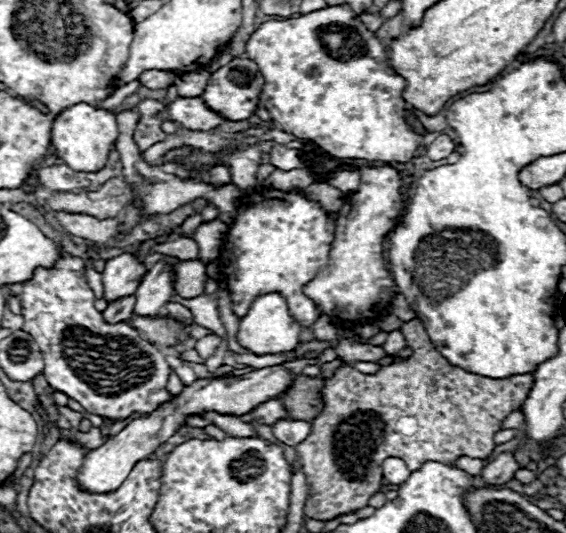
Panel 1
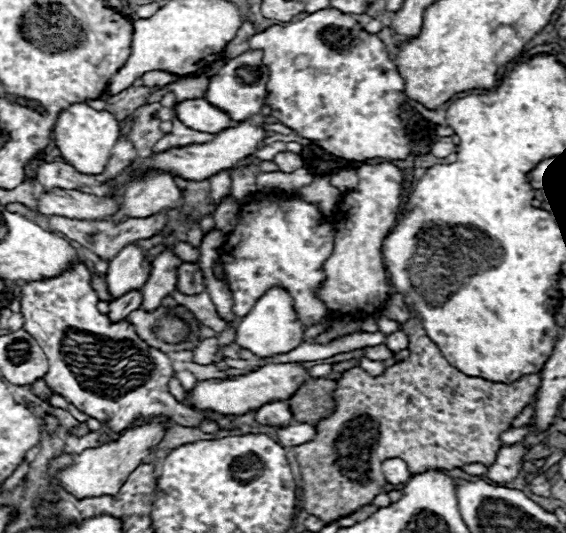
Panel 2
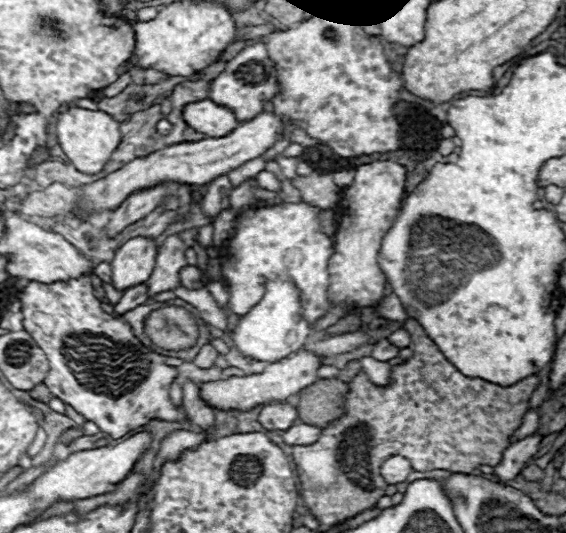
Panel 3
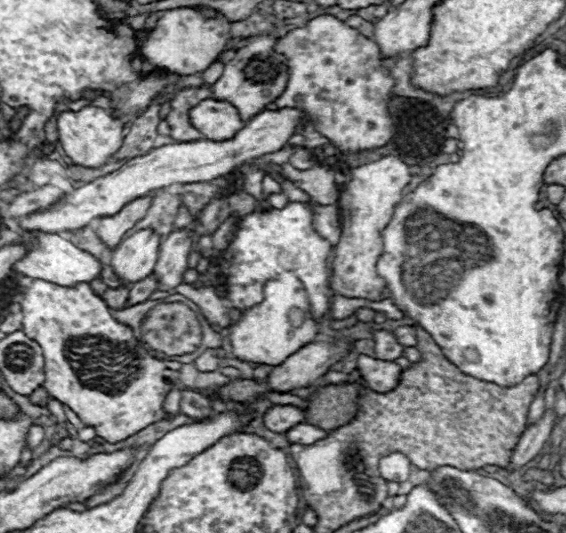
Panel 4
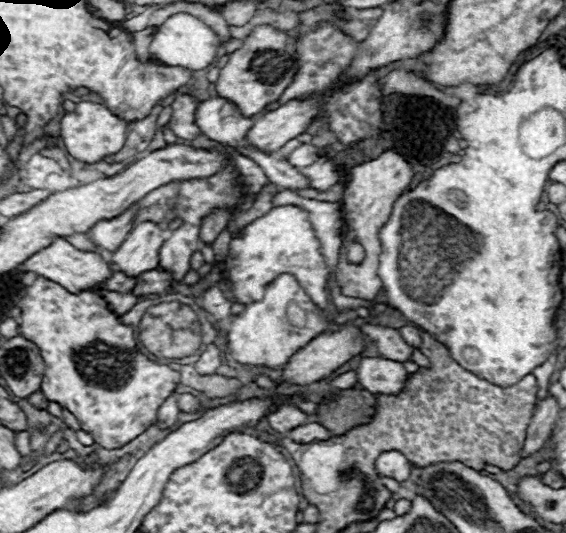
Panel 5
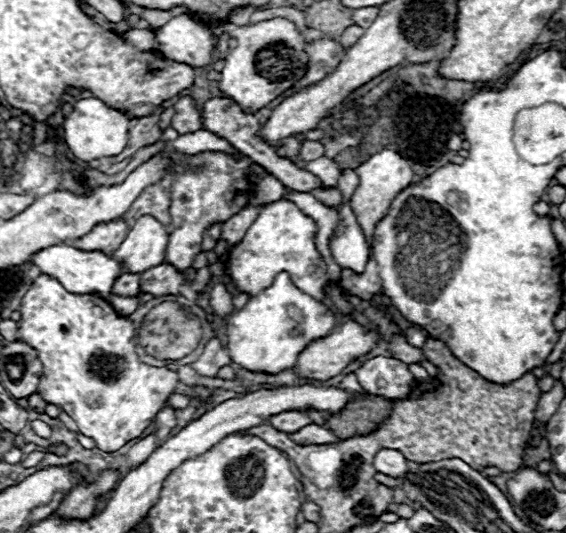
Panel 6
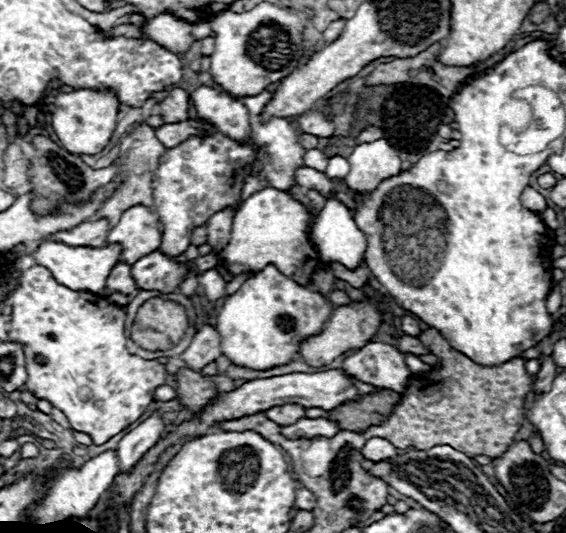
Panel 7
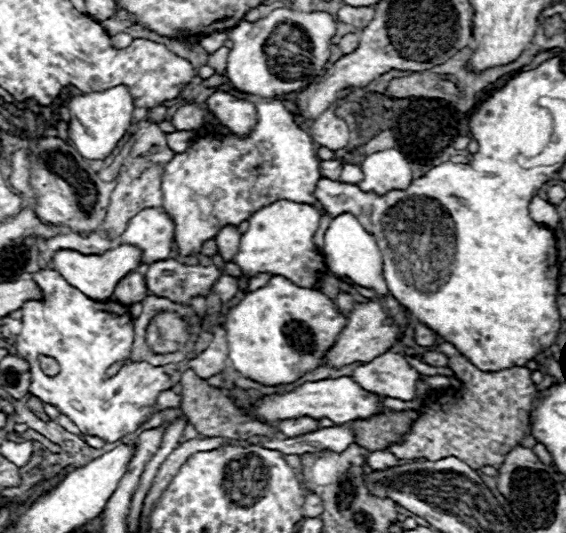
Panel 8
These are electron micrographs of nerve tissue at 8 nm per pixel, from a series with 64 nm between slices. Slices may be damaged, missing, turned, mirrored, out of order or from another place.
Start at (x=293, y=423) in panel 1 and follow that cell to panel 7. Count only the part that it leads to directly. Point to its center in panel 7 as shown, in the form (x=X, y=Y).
(x=304, y=428)

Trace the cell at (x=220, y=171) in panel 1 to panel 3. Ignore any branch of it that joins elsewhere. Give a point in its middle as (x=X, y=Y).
(x=217, y=198)

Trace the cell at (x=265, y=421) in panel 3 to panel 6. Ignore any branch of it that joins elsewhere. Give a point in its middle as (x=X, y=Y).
(x=287, y=422)

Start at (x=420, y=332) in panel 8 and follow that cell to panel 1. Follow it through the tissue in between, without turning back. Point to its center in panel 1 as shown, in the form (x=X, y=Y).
(x=396, y=342)

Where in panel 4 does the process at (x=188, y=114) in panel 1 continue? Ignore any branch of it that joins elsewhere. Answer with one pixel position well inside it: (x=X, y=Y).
(x=218, y=121)

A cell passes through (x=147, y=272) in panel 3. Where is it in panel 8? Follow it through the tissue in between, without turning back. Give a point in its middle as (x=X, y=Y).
(x=152, y=231)

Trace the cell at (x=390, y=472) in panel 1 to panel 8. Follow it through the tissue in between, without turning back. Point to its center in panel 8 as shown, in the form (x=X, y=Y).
(x=379, y=460)

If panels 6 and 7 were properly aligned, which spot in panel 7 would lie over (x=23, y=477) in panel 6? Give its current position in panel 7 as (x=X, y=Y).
(x=16, y=472)

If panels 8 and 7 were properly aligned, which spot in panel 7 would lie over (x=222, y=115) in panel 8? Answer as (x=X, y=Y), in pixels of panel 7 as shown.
(x=209, y=107)

